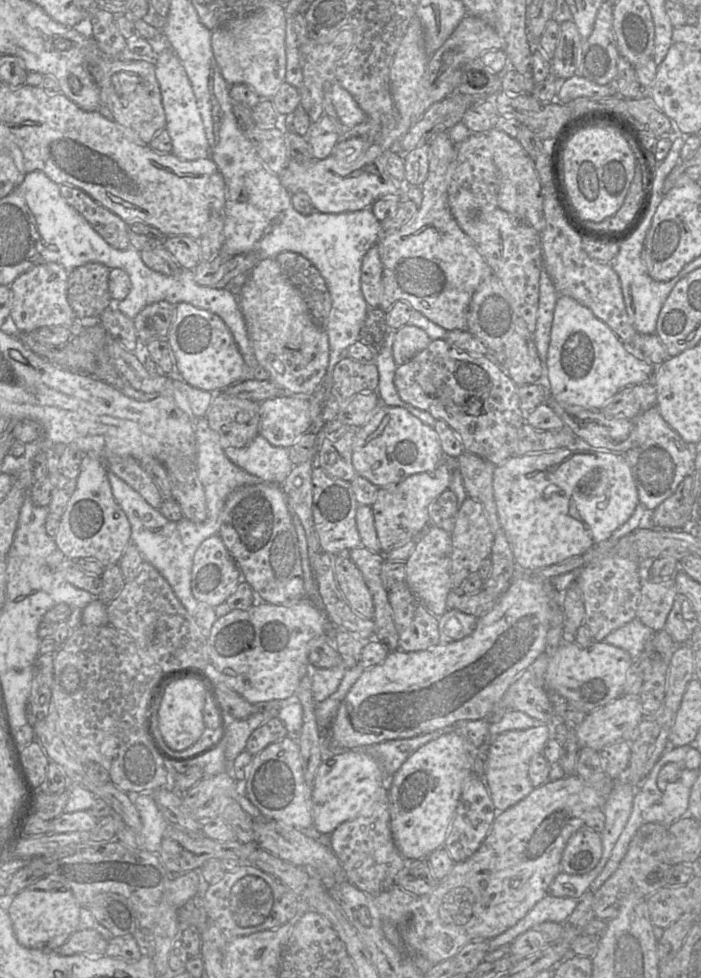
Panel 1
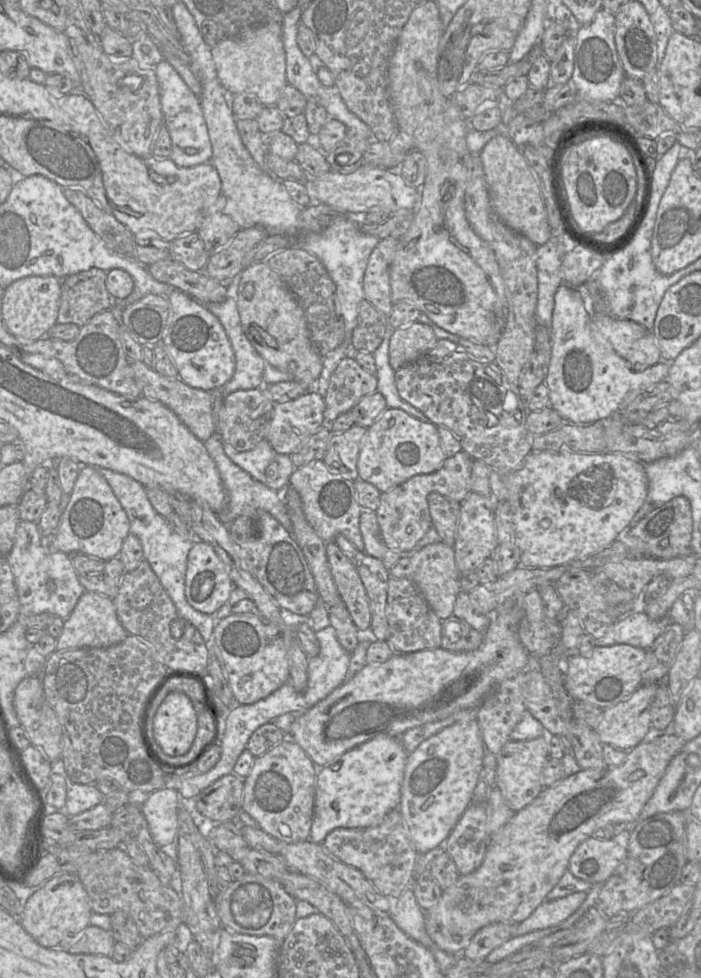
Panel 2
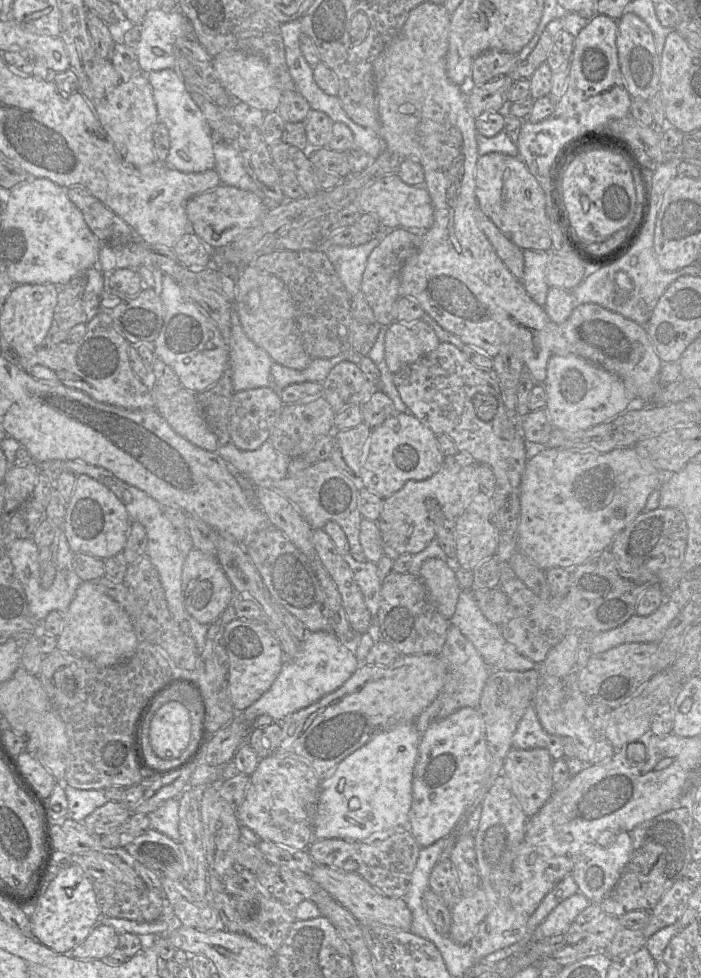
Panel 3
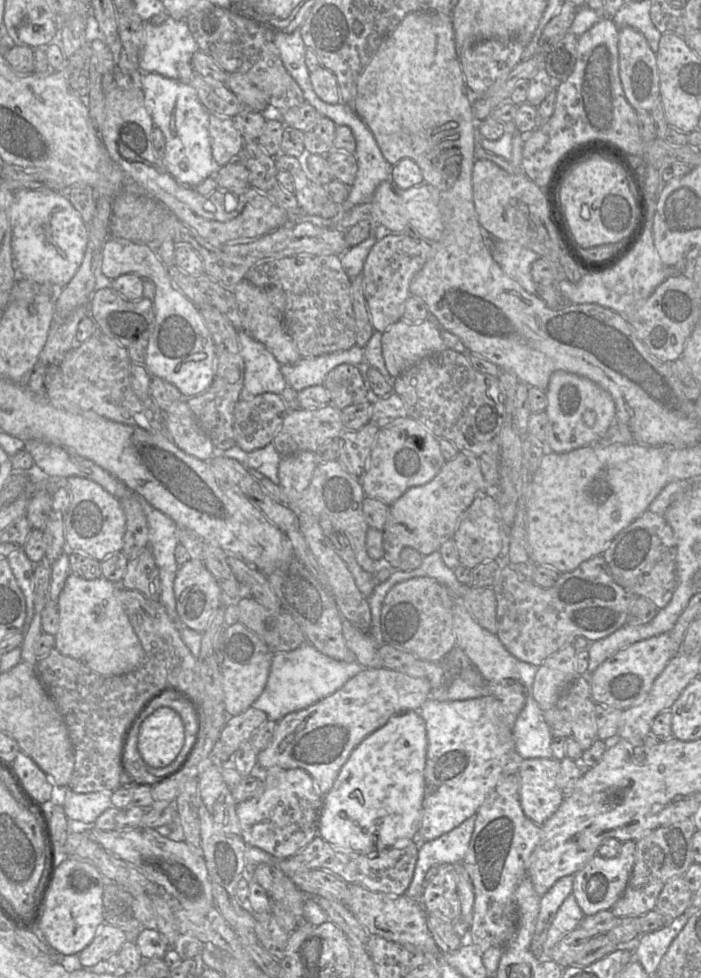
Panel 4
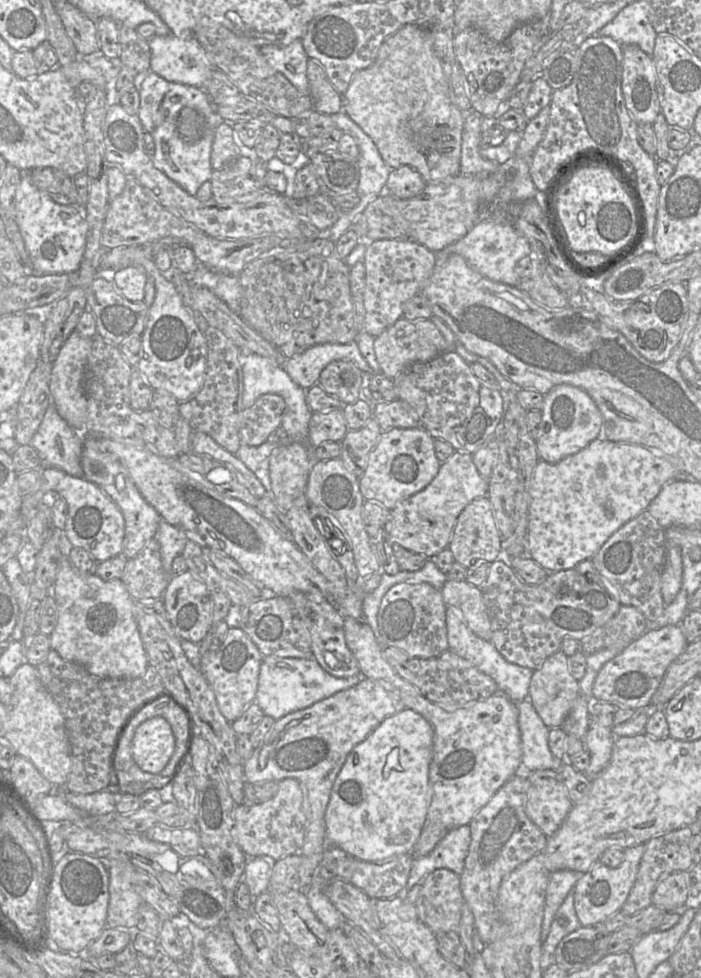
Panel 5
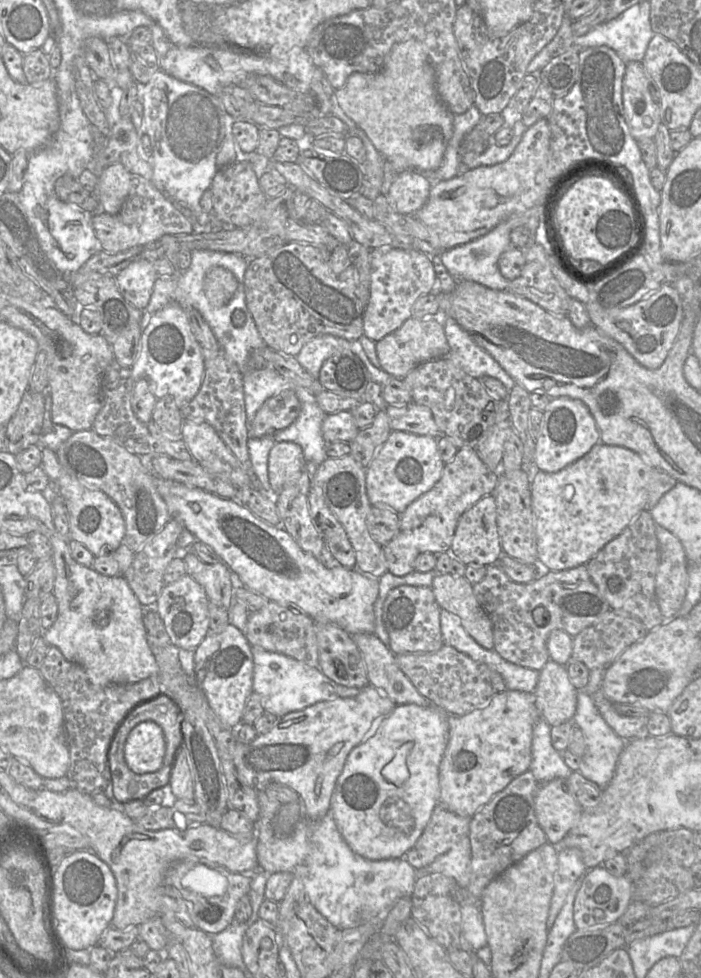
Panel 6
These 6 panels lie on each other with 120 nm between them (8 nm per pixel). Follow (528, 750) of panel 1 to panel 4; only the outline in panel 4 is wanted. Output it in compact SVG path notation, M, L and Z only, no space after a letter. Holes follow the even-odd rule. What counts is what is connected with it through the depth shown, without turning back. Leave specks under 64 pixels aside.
M555 758L523 759L518 777L524 813L542 826L561 806L565 794L558 785L560 761Z

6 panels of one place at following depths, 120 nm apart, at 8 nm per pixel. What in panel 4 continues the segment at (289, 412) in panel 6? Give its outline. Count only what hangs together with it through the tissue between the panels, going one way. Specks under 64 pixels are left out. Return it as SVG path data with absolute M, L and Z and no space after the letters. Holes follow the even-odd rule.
M264 392L250 400L240 399L234 409L236 446L253 451L272 443L287 413L283 399Z

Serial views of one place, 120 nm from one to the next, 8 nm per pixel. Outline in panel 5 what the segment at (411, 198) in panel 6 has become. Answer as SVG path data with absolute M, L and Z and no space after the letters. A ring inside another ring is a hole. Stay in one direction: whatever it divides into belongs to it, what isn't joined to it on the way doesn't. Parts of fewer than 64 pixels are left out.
M404 165L391 170L387 180L387 192L396 199L409 199L419 195L426 184L417 170Z

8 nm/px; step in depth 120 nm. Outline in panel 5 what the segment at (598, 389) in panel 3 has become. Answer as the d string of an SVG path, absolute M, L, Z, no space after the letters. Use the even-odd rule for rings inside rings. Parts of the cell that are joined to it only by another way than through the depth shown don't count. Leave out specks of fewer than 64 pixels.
M568 384L555 386L545 395L541 413L541 434L536 440L537 452L541 461L551 464L558 463L564 458L580 452L597 438L603 438L602 414L591 396L579 387Z

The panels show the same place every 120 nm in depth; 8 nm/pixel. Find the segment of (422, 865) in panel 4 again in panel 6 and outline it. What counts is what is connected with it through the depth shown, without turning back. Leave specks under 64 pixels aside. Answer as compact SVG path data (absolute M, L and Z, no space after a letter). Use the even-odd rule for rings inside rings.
M464 836L448 852L438 856L430 865L417 870L417 878L431 873L452 877L459 890L466 889L471 876L471 842Z

